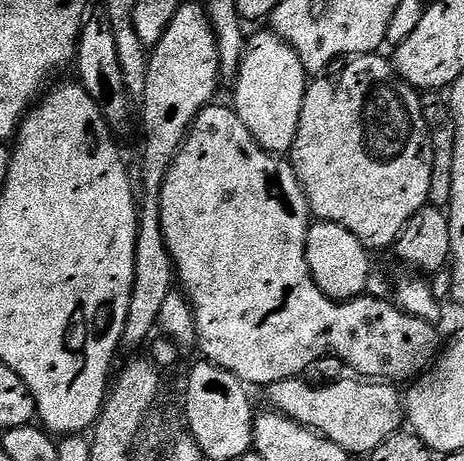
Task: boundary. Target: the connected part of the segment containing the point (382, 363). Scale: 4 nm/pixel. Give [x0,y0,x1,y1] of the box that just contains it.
[161,103,439,387]

